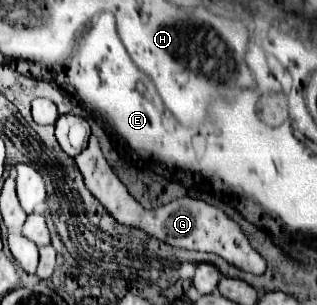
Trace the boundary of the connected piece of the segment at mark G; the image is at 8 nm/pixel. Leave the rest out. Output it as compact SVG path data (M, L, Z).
M95 135L89 137L89 145L75 157L75 161L77 161L79 171L85 177L87 189L107 207L107 211L111 211L111 215L119 223L143 229L145 233L149 233L149 235L153 235L153 237L157 237L163 243L169 243L173 247L183 247L183 249L195 249L195 251L207 251L207 253L221 255L231 265L235 265L243 271L249 271L253 275L263 275L265 273L267 261L251 245L251 241L243 233L241 225L235 223L219 207L209 205L201 199L179 197L179 199L173 199L167 205L161 205L161 207L155 207L155 209L145 209L135 197L131 197L127 187L113 173L111 165L105 161L105 157L101 153L101 147L99 147L99 141L97 141Z

